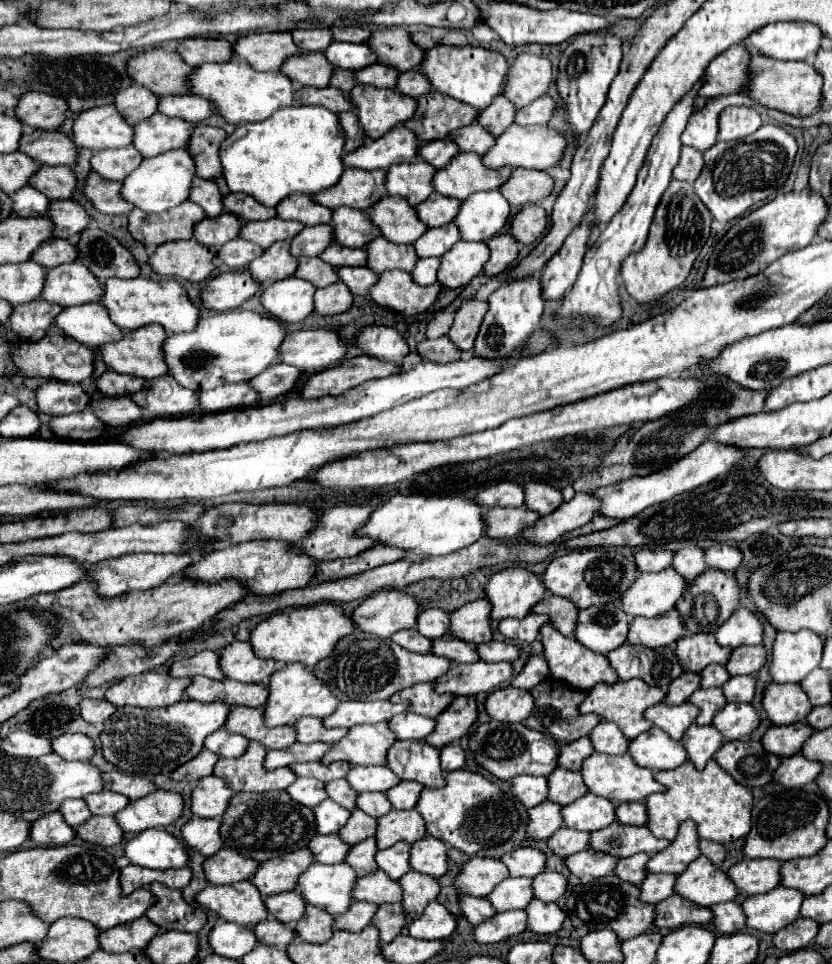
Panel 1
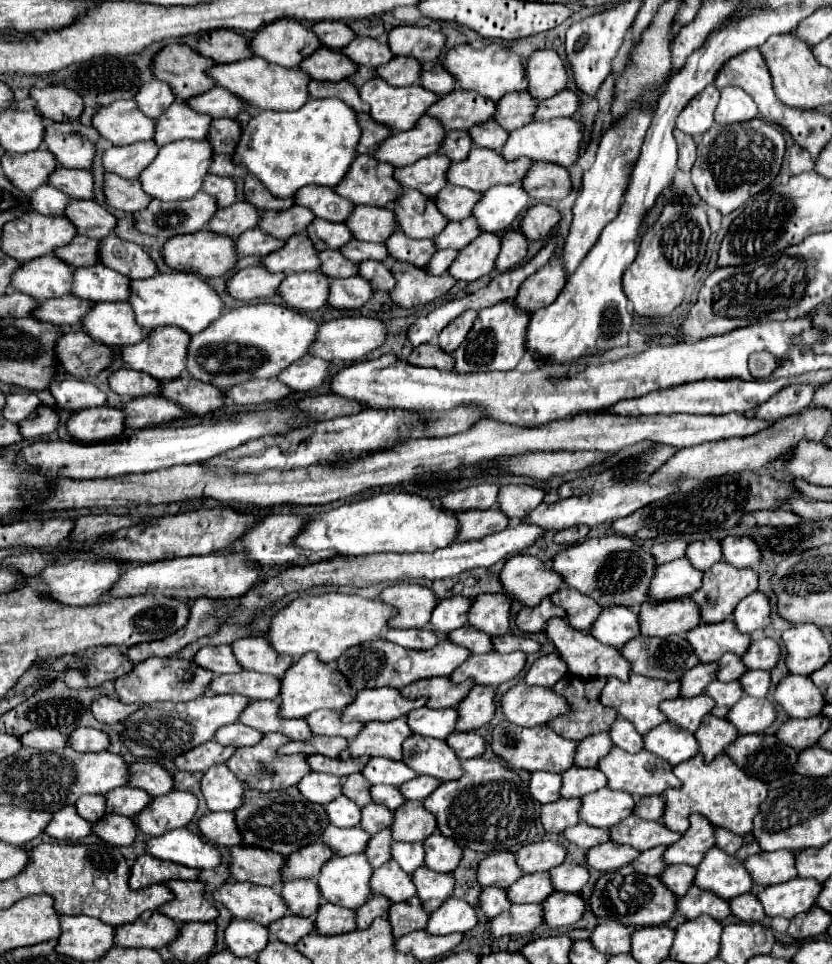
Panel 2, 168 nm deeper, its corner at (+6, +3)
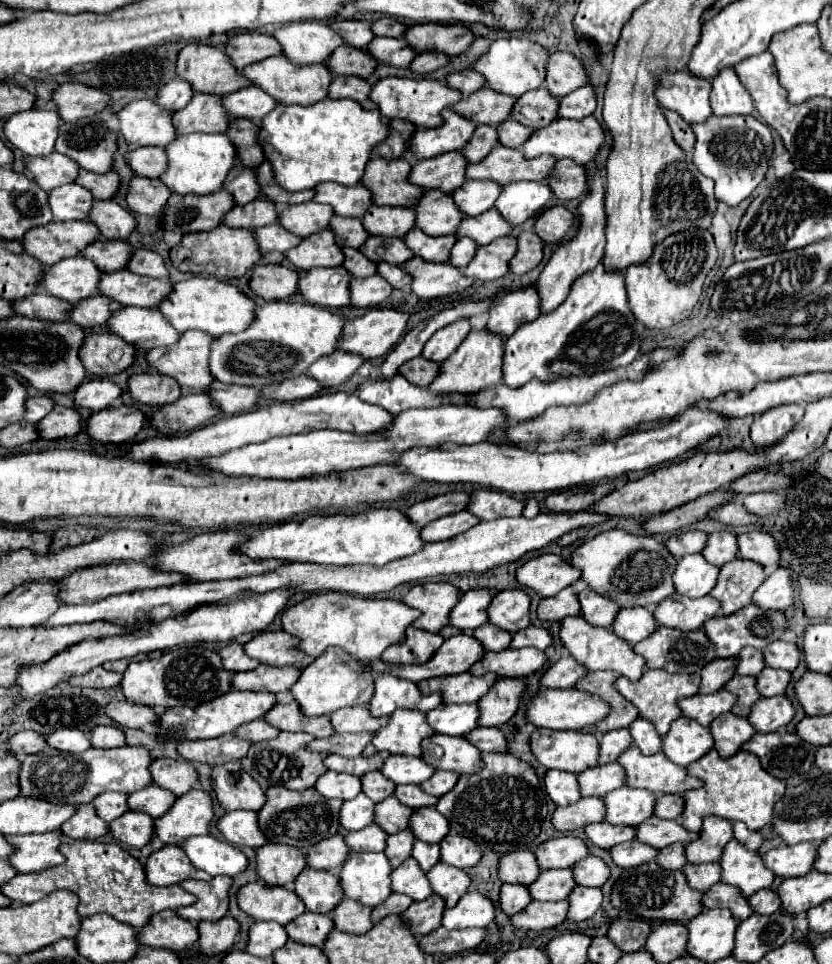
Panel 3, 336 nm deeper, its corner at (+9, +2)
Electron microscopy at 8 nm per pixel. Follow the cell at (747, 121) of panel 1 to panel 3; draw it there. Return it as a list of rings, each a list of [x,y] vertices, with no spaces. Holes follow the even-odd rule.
[[[723,68],[715,80],[711,80],[711,108],[715,116],[731,116],[731,114],[751,114],[753,100],[745,86],[739,82],[733,68]]]

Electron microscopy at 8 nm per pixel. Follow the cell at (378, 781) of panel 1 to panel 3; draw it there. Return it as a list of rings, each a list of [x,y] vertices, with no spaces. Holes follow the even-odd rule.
[[[389,756],[383,770],[389,780],[395,784],[421,784],[423,780],[431,778],[437,768],[431,768],[423,758],[419,756]]]

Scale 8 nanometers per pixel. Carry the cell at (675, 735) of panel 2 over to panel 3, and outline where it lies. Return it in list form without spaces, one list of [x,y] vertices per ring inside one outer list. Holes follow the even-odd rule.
[[[683,716],[671,724],[671,732],[663,736],[663,752],[679,766],[689,766],[713,748],[709,726]]]

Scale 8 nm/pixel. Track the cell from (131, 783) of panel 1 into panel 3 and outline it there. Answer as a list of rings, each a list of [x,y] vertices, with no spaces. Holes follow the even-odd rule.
[[[169,758],[153,760],[151,774],[157,786],[171,790],[175,796],[187,794],[199,782],[199,772],[187,760],[169,760]]]

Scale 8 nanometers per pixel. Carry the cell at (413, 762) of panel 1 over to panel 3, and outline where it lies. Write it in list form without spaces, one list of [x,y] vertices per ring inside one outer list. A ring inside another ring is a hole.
[[[435,734],[423,740],[421,758],[437,770],[453,770],[459,774],[475,774],[483,770],[481,750],[475,748],[465,736]]]

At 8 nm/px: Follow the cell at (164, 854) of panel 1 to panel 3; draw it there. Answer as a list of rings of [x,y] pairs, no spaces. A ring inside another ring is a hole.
[[[215,836],[187,838],[181,848],[189,856],[195,868],[205,870],[209,876],[237,876],[247,870],[247,858],[241,850]]]

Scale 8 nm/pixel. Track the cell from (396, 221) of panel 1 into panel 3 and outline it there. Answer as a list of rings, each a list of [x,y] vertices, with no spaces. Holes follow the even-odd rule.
[[[427,190],[415,206],[415,212],[417,228],[427,232],[429,236],[455,234],[455,228],[459,228],[459,220],[465,218],[463,212],[459,212],[457,204],[451,202],[451,194],[439,190]]]

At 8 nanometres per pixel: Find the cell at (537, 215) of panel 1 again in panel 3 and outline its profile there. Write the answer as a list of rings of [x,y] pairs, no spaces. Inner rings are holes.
[[[553,206],[549,210],[543,210],[537,218],[535,232],[545,244],[557,244],[567,238],[567,234],[573,232],[575,218],[573,214],[563,206]]]

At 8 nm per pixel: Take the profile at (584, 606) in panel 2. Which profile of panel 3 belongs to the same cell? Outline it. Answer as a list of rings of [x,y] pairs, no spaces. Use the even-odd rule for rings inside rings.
[[[583,590],[579,592],[579,602],[583,608],[583,616],[593,626],[611,628],[619,606],[613,600],[607,600],[605,596],[599,596],[595,590]]]

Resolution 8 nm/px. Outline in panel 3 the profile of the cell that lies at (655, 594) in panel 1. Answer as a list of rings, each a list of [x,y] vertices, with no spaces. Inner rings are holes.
[[[691,554],[679,560],[677,570],[673,574],[673,582],[677,594],[699,598],[711,592],[717,576],[719,576],[719,566],[709,564],[701,554]]]

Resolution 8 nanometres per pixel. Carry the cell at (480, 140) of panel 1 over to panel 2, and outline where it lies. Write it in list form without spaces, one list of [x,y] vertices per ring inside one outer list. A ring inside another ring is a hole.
[[[488,119],[486,123],[478,123],[478,127],[470,127],[470,137],[474,139],[474,145],[478,147],[486,147],[492,151],[500,151],[508,131],[504,131],[494,119]]]

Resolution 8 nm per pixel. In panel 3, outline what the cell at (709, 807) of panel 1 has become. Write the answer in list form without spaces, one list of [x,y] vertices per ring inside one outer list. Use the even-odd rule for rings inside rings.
[[[715,748],[707,752],[703,758],[687,766],[691,776],[699,776],[705,786],[699,790],[685,792],[685,810],[681,818],[681,826],[691,832],[699,832],[703,826],[703,818],[707,816],[721,816],[727,820],[741,820],[751,830],[761,830],[763,826],[771,824],[773,806],[785,792],[785,782],[765,772],[759,764],[759,758],[751,752],[737,752],[731,758],[721,758]]]

